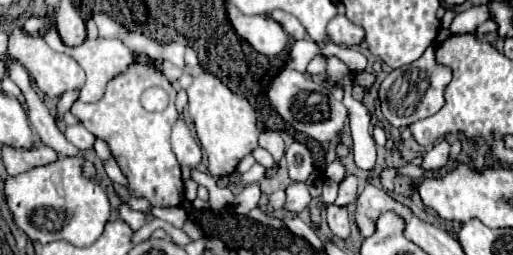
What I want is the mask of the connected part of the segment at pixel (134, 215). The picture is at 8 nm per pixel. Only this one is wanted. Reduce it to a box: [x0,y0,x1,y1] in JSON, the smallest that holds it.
[120,205,146,231]

